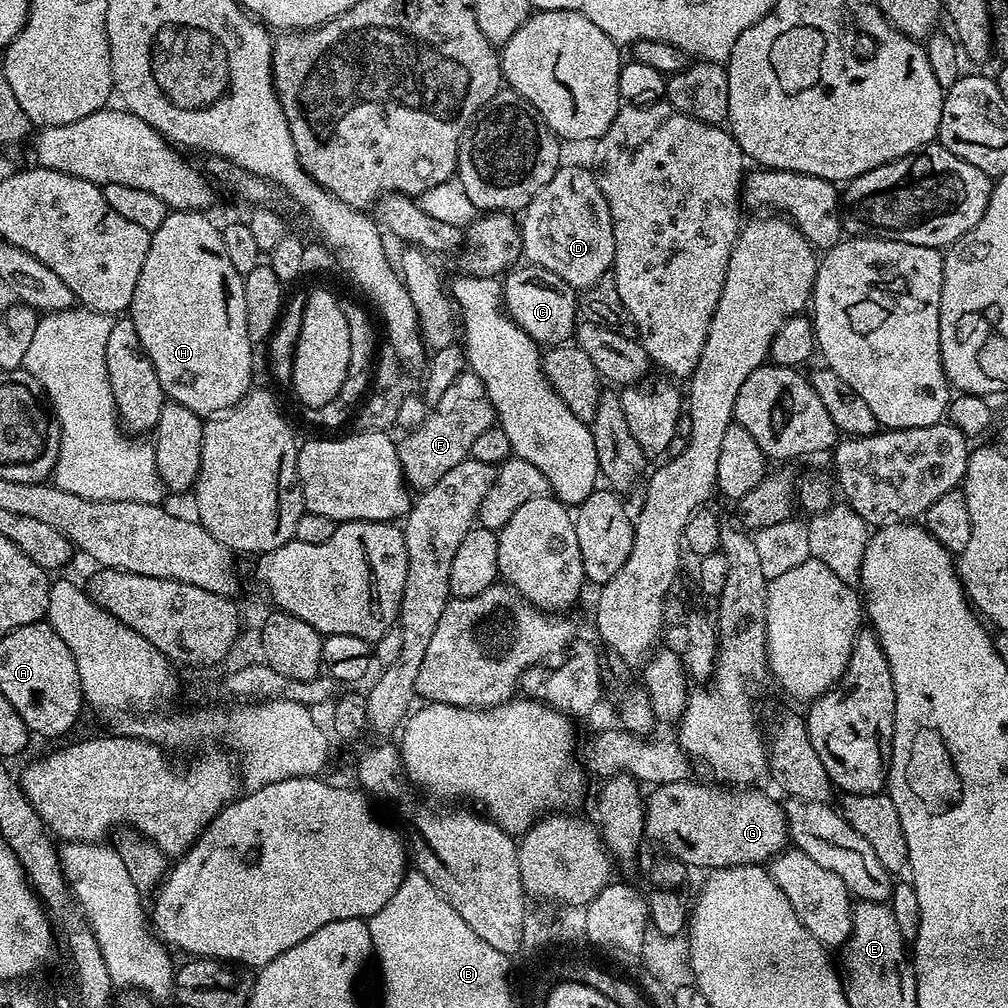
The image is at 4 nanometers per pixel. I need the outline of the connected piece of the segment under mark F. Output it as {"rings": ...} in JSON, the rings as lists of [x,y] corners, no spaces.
{"rings":[[[465,370],[446,390],[442,402],[407,433],[409,436],[404,441],[399,441],[398,458],[409,489],[423,490],[434,486],[444,474],[454,470],[454,466],[471,457],[474,441],[496,423],[496,408],[489,402],[484,384],[471,370]]]}

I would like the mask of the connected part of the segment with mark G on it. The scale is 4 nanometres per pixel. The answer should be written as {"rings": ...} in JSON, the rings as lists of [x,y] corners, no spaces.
{"rings":[[[695,779],[679,780],[678,782],[666,782],[665,784],[657,784],[647,793],[646,796],[646,815],[644,817],[644,830],[649,841],[657,840],[662,847],[665,848],[669,857],[681,860],[683,864],[696,868],[708,868],[707,870],[715,870],[717,868],[737,868],[739,864],[759,864],[767,865],[776,859],[781,852],[789,847],[788,839],[788,819],[784,816],[783,803],[772,796],[767,796],[764,792],[759,792],[756,786],[721,786],[716,782],[707,782],[708,784],[695,784]]]}

